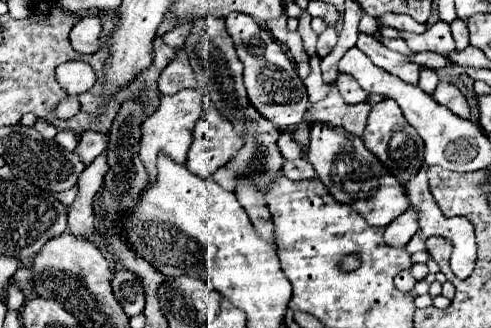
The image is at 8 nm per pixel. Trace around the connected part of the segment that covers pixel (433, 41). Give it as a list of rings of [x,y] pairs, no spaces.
[[[439,21],[422,34],[401,32],[401,37],[414,52],[431,51],[443,56],[456,49],[450,25]]]

